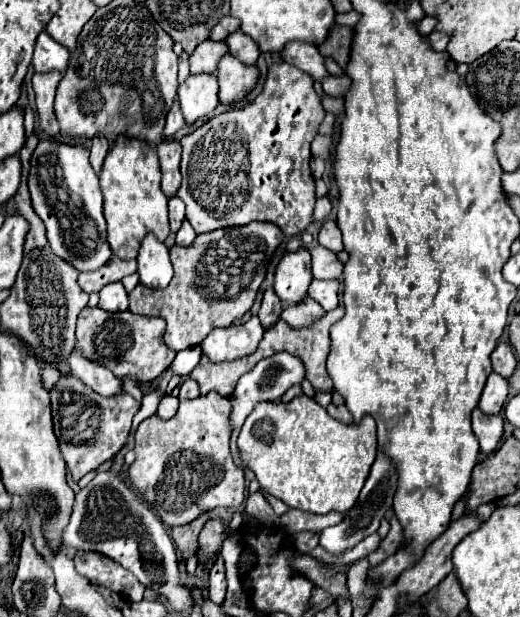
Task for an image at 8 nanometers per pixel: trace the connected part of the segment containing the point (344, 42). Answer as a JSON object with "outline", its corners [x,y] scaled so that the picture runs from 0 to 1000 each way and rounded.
{"outline":[[[637,42],[629,68],[621,75],[610,75],[613,84],[629,94],[644,94],[652,107],[667,107],[671,100],[671,84],[675,84],[675,65],[679,65],[679,49],[667,42]]]}

